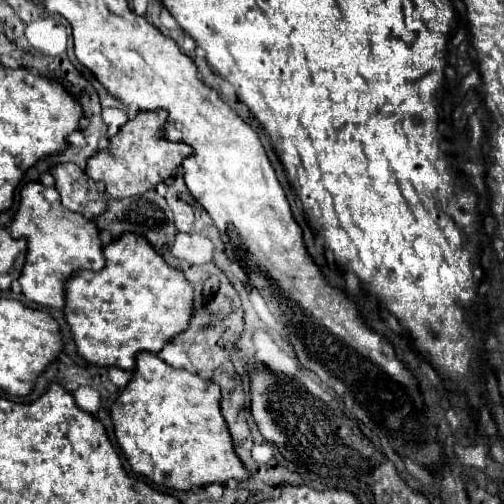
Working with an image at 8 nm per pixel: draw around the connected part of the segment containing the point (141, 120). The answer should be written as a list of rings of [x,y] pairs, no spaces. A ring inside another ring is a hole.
[[[165,110],[139,112],[125,126],[121,126],[117,136],[111,138],[107,150],[101,150],[93,158],[89,158],[87,174],[93,180],[105,182],[109,198],[129,198],[135,194],[145,194],[145,190],[151,190],[159,182],[167,180],[183,164],[183,160],[193,154],[191,146],[183,142],[169,142],[165,138],[165,122]]]

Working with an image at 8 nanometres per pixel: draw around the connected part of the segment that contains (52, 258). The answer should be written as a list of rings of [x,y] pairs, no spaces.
[[[41,182],[25,184],[19,210],[13,216],[9,230],[13,238],[23,238],[27,242],[27,260],[19,284],[29,302],[59,310],[65,306],[65,282],[77,270],[101,270],[105,266],[99,230],[93,224],[93,220],[85,220],[85,216],[67,210],[55,188],[47,188]]]

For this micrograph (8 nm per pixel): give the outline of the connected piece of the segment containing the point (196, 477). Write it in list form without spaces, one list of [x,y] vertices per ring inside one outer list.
[[[141,352],[133,380],[111,410],[117,442],[133,472],[173,490],[247,480],[251,474],[235,454],[219,402],[221,390],[215,382],[171,368],[157,354]]]

